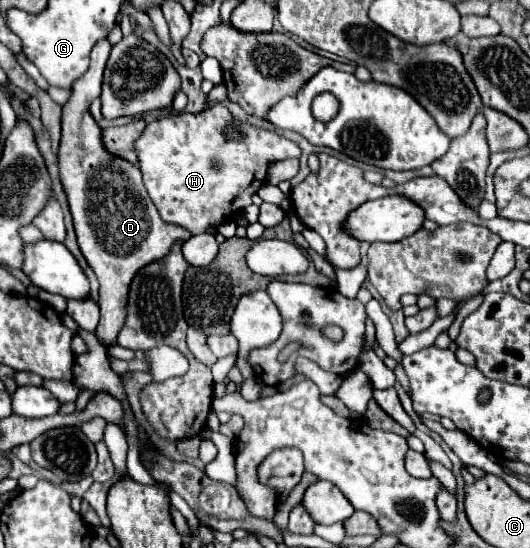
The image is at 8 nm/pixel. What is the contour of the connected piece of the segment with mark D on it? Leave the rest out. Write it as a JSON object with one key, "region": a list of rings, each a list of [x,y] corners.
{"region":[[[109,39],[95,43],[87,73],[73,83],[71,99],[63,107],[61,143],[57,153],[61,183],[69,199],[77,243],[101,285],[101,321],[97,327],[97,339],[103,347],[115,345],[117,335],[125,325],[125,303],[133,275],[137,275],[141,267],[165,259],[177,241],[187,241],[191,237],[187,229],[179,225],[167,225],[159,217],[157,207],[145,191],[139,167],[125,159],[117,159],[117,155],[109,155],[109,151],[105,151],[105,143],[101,143],[103,129],[91,117],[89,105],[95,97],[101,95],[101,79],[109,53]]]}

